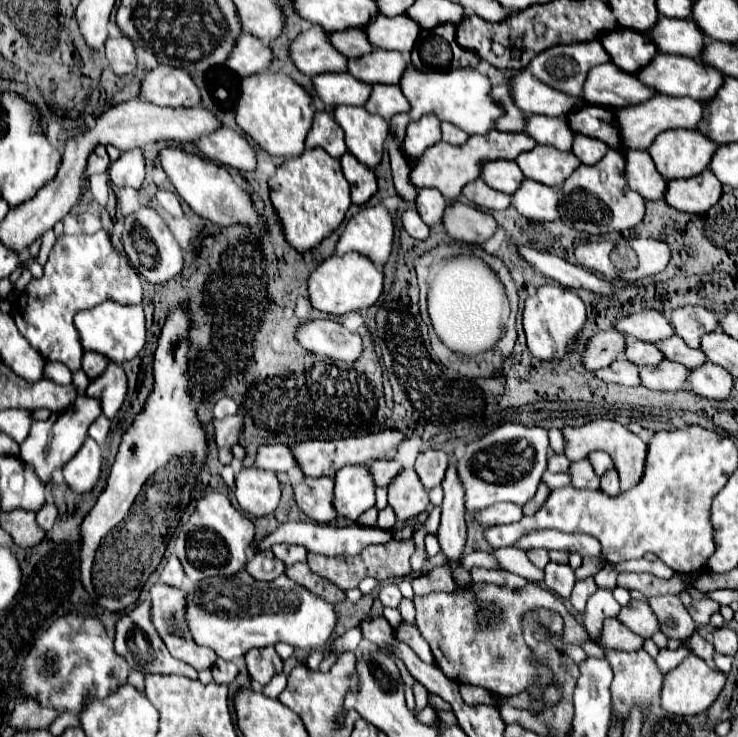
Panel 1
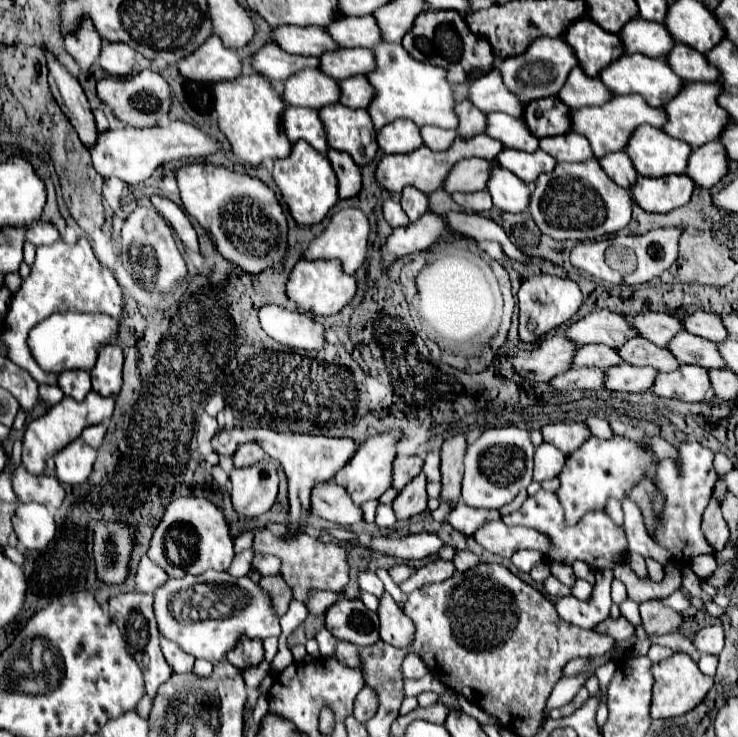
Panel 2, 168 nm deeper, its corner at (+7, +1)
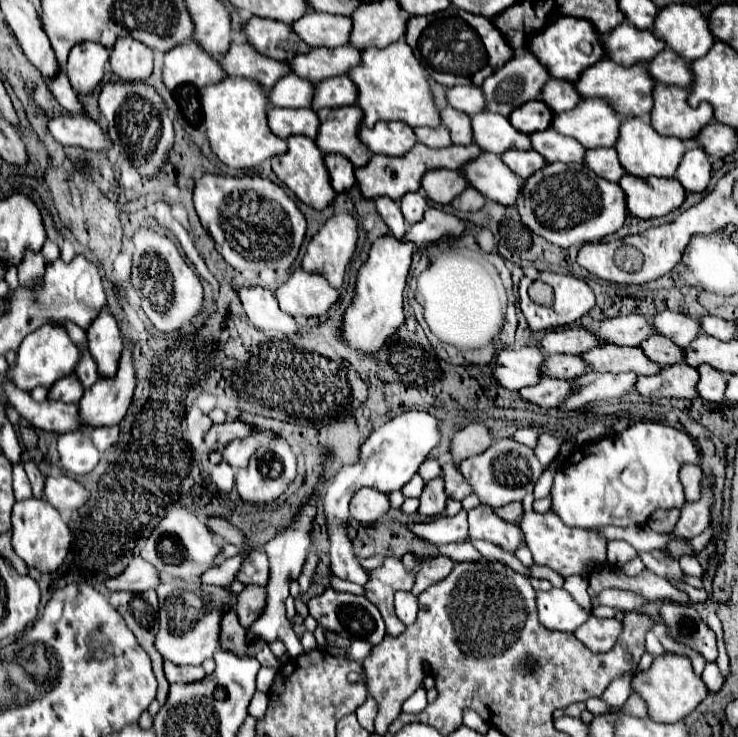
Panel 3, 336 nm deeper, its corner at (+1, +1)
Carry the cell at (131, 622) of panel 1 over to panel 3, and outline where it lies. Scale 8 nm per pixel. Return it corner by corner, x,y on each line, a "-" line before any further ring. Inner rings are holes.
145,590
145,592
139,592
139,594
113,592
111,598
109,598
109,602
123,616
123,620
129,626
129,630
133,630
139,646
151,658
153,672
155,672
157,682
159,682
157,698
149,706
149,714
155,718
155,714
159,712
159,708
165,704
167,692
169,692
169,684
167,684
167,678
163,674
163,658
159,658
159,652
153,646
155,630
159,628
159,620
157,620
157,610
159,610
159,606
157,606
157,594
155,594
155,590

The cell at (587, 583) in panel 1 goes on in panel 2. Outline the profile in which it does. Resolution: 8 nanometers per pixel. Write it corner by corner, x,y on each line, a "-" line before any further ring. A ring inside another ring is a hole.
549,576
545,582
543,582
543,586
545,586
545,590
547,590
547,594
549,596
553,596
553,598
563,598
563,596
571,596
571,590
565,586
565,584
561,584
561,582
557,582
557,578
553,578
553,576

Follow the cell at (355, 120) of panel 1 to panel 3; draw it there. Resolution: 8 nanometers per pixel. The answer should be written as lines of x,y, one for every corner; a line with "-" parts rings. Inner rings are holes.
341,106
341,108
323,108
319,116
319,134
315,144
323,154
343,154
351,160
355,168
369,162
369,150
359,142
357,128
363,112
359,106

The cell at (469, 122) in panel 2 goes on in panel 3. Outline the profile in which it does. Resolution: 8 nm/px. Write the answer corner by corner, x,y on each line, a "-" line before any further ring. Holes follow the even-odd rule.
447,106
441,110
441,122
449,128
449,134
451,134
451,142
453,144
463,144
463,146
469,146
473,142
471,138
471,122
469,122
469,116

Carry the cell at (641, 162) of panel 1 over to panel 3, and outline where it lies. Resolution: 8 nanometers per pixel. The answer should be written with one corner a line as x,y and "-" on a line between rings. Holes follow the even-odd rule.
613,148
585,150
583,166
609,182
619,182
619,178
625,174
623,166
619,166
619,158
617,158

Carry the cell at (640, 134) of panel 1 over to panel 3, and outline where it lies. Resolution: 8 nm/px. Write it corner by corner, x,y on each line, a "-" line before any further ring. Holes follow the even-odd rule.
581,100
573,110
559,112
551,120
551,128
563,136
575,138
583,148
613,146
619,136
621,120
603,100

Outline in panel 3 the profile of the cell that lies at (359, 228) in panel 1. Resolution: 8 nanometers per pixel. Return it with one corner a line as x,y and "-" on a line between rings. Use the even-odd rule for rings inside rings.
335,214
333,218
329,218
325,222
325,226
309,242
307,252
303,256
303,262
301,262
303,270
311,272
311,274
317,272
317,274
325,276
331,286
341,288
347,264
351,262
351,256
353,256
355,246
357,246
357,234
359,234
359,224
357,224
357,220
353,216
349,216
349,214

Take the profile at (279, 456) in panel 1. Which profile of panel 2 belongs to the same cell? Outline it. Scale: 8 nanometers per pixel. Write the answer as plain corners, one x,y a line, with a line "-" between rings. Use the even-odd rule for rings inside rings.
247,442
235,452
233,464
235,464
235,468
245,468
245,466
253,466
253,464
261,462
263,458
265,458
265,452
261,450
261,446
257,442

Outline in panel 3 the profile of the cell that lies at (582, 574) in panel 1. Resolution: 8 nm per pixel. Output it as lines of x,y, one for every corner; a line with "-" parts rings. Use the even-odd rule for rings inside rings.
535,562
529,566
529,576
531,576
531,578
545,578
545,580
549,580
553,586
559,586
559,588
561,588
561,584
563,584
563,580
559,578
559,574
555,574
555,572
551,572
551,568
543,568
543,566
535,564

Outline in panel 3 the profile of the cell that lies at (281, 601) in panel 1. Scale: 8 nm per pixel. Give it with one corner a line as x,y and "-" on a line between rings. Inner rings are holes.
179,578
165,580
157,586
159,594
159,632
155,636
155,648
163,660
175,664
201,664
207,658
213,658
213,652
219,648
219,618
229,608
235,608
235,594
221,586
199,586
197,582
185,582

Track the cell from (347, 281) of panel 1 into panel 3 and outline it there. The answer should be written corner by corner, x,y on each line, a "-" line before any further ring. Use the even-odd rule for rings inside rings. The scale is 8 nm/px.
297,268
287,282
275,290
279,308
293,318
299,316
319,316
327,312
337,302
339,292
329,286
319,274
307,274
303,268

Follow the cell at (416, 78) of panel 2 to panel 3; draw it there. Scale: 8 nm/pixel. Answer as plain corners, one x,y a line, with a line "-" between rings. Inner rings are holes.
399,40
387,48
367,48
361,52
361,62
347,76
357,86
357,106
363,110
363,126
373,126
379,120
401,120
411,128
439,126
439,110
433,106
427,72
415,58
407,42

